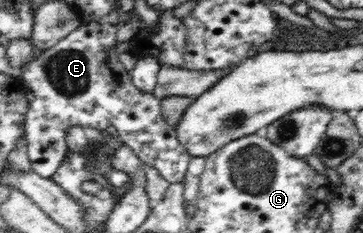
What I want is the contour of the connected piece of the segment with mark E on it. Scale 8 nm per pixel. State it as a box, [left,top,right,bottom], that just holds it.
[21,21,192,184]

